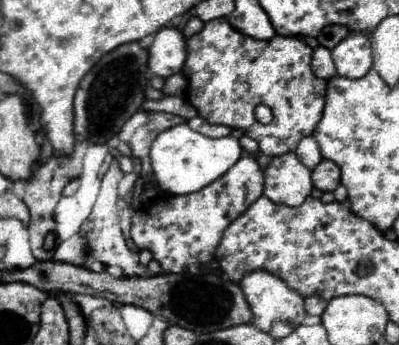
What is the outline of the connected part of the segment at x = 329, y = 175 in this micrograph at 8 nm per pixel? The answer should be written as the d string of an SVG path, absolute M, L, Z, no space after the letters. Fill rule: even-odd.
M322 160L312 170L312 182L322 192L334 192L336 186L340 184L340 168L330 160Z

